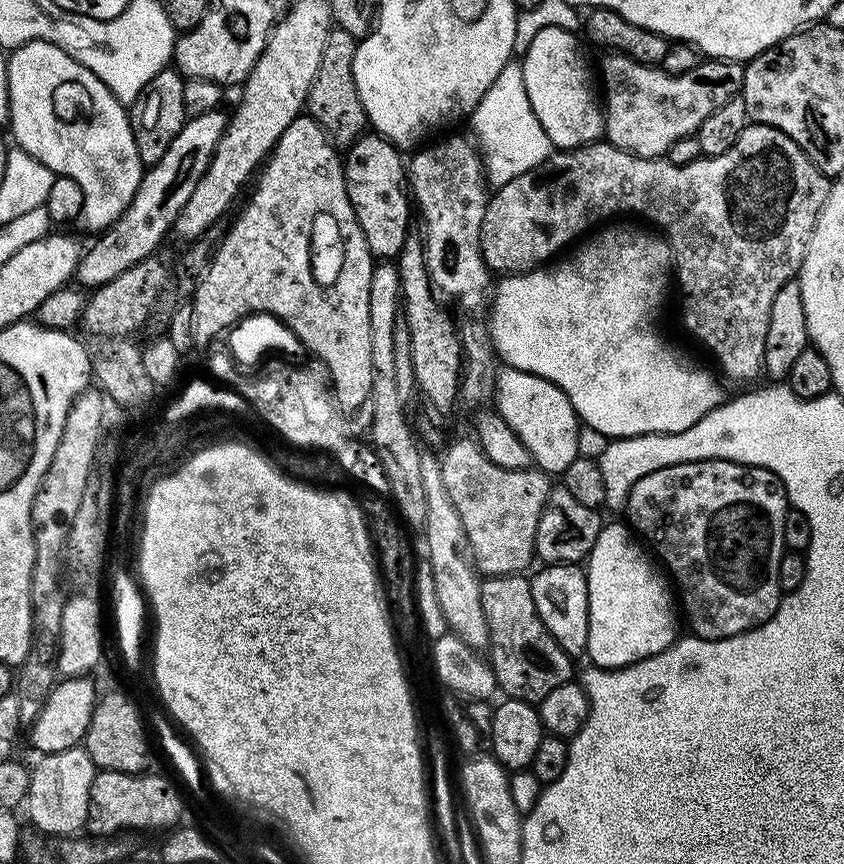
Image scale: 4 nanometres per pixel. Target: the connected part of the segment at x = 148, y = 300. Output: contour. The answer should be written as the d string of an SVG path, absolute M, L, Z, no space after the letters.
M148 256L138 266L130 266L123 274L118 274L114 282L95 289L84 301L82 328L95 336L131 337L154 313L160 302L160 295L170 275L169 265L164 265L160 258Z

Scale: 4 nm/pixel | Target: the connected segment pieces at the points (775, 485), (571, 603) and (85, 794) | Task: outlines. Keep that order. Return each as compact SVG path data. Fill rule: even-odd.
M699 460L678 466L666 466L662 470L654 470L654 474L646 474L646 478L638 478L638 482L634 482L634 486L630 490L628 501L625 502L622 512L623 515L628 515L626 520L631 531L641 541L648 540L647 547L653 553L656 551L660 555L659 563L661 565L664 563L672 571L671 579L674 584L674 579L676 579L675 587L678 589L678 600L682 605L683 615L684 612L688 615L688 624L692 627L689 628L691 635L701 636L703 640L721 640L749 632L752 628L756 628L762 622L770 619L778 610L782 599L782 593L778 586L778 562L782 562L786 551L782 538L782 526L786 526L786 514L789 507L782 482L770 470L755 468L749 464L739 464L733 460Z
M549 564L541 567L537 576L531 577L534 606L538 606L538 618L550 630L554 642L562 646L562 650L573 658L583 657L588 650L588 635L590 634L590 610L588 609L588 573L580 564Z
M80 746L50 752L41 755L39 759L28 779L26 809L32 819L31 827L48 838L71 837L87 825L90 782L94 782L98 769Z

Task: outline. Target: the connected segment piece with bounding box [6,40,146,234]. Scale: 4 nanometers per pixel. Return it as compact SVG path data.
M31 40L26 42L21 48L11 49L10 58L7 57L8 66L8 124L12 128L12 136L15 143L22 150L26 150L26 154L30 154L34 158L38 158L38 162L42 162L42 166L46 166L57 176L69 176L74 178L74 182L78 182L78 186L84 195L84 205L78 217L79 223L84 223L86 227L92 231L92 234L99 234L113 224L120 215L126 210L126 206L130 206L130 202L134 198L134 194L140 185L140 179L144 177L146 166L138 158L138 146L134 146L134 134L130 130L130 122L125 105L117 100L116 95L112 93L106 85L94 75L90 70L86 70L86 66L82 66L74 58L70 58L70 54L66 54L66 50L62 50L58 46L54 46L45 40Z

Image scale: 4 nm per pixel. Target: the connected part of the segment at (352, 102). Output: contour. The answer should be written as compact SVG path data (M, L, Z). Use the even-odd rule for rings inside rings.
M333 27L326 38L326 47L322 50L322 62L318 62L318 74L314 74L314 82L308 91L307 115L322 126L328 139L337 149L347 150L352 143L365 135L368 115L362 106L362 98L358 98L358 86L354 86L354 54L357 37L346 34L346 30Z

